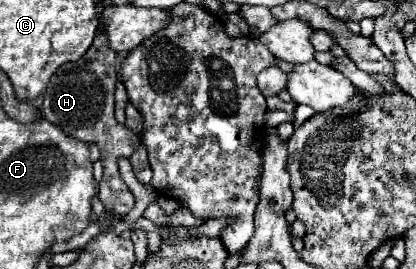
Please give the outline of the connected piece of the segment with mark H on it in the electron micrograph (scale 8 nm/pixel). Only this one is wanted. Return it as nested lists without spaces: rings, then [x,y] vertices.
[[[102,24],[98,36],[94,38],[90,50],[78,60],[64,64],[48,82],[44,92],[42,114],[48,122],[62,128],[74,140],[96,144],[100,148],[100,162],[104,166],[104,176],[100,180],[98,196],[106,210],[112,210],[120,216],[126,216],[134,206],[134,196],[128,190],[126,182],[118,172],[118,158],[132,156],[132,152],[140,146],[140,136],[136,136],[126,126],[118,124],[114,118],[114,88],[116,88],[116,54],[108,48],[108,40],[102,34]]]

